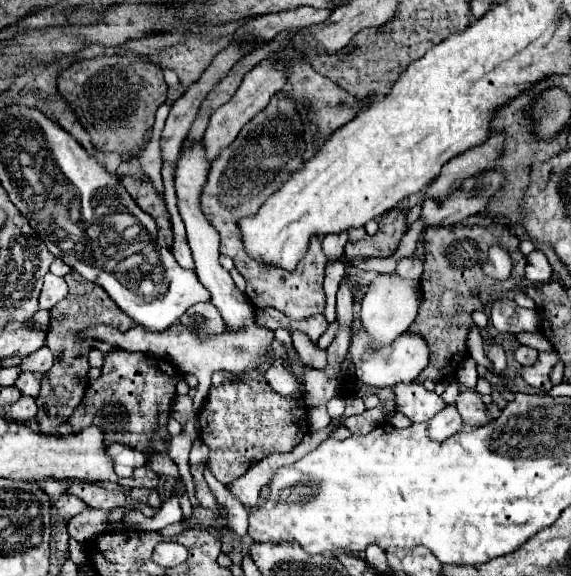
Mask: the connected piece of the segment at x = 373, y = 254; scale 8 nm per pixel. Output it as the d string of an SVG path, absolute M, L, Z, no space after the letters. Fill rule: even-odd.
M388 212L380 220L380 230L374 236L366 236L360 242L348 242L346 244L346 256L352 260L362 260L362 258L386 258L390 256L402 234L406 232L406 216L404 212Z

